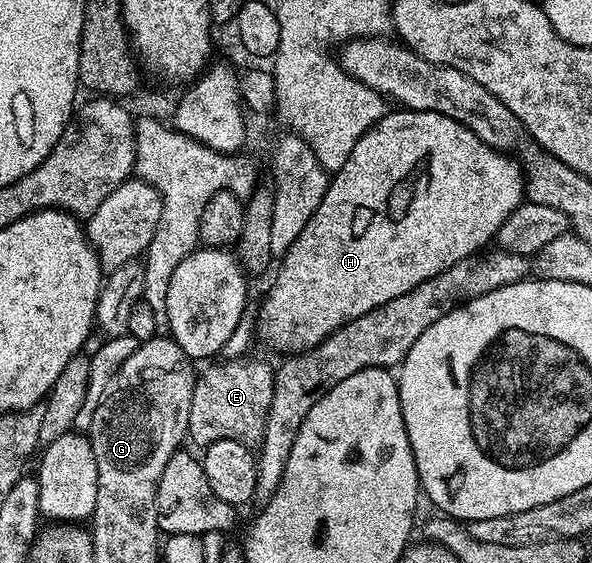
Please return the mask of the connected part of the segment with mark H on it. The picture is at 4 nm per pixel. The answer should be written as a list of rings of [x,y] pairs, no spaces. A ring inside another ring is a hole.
[[[407,109],[387,110],[386,115],[376,125],[372,125],[370,130],[356,141],[352,153],[348,153],[348,161],[330,175],[330,184],[324,193],[324,201],[316,205],[316,213],[304,225],[300,237],[292,241],[292,245],[287,249],[285,255],[281,256],[278,267],[278,276],[274,279],[274,284],[270,287],[270,292],[266,295],[266,300],[262,303],[262,312],[258,315],[258,335],[266,339],[270,347],[275,347],[282,353],[297,353],[307,351],[316,345],[320,345],[336,329],[340,329],[344,324],[356,321],[356,317],[364,317],[364,313],[372,313],[380,305],[400,297],[404,293],[414,291],[416,285],[436,277],[436,273],[444,273],[456,261],[464,261],[464,257],[479,254],[487,246],[486,242],[493,240],[498,234],[500,225],[514,212],[524,201],[524,171],[515,160],[509,159],[506,153],[494,147],[489,147],[480,140],[473,131],[464,125],[456,122],[452,117],[442,116],[436,112],[420,112]]]

